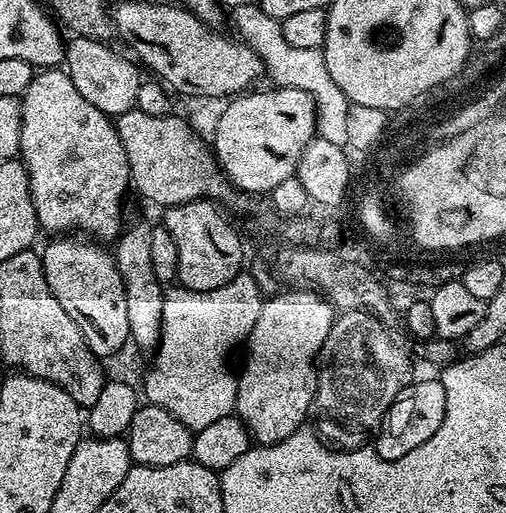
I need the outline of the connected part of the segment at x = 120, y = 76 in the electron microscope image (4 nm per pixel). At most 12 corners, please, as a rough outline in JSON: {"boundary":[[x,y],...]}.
{"boundary":[[73,37],[64,62],[98,112],[136,109],[142,75],[107,41]]}

